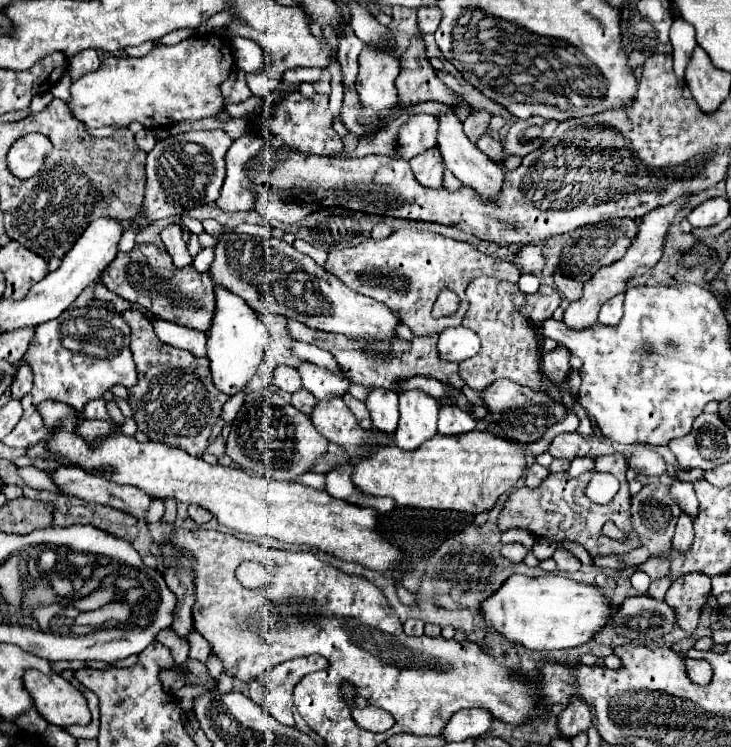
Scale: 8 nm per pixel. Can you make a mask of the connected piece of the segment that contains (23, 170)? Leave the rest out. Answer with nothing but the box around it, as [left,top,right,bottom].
[8,134,52,180]

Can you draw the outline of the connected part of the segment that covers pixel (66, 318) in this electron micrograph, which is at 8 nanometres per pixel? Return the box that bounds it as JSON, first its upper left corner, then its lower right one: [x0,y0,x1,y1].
[2,308,136,448]

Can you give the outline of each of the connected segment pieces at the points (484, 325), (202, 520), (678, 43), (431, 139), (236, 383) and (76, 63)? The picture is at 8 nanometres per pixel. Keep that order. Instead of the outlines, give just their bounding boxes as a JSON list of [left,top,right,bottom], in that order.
[[460,276,562,392],[188,506,212,526],[670,18,696,82],[398,112,440,160],[206,284,268,396],[70,50,100,80]]

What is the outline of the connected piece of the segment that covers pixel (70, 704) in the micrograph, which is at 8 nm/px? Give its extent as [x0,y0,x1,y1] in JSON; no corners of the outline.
[24,670,92,728]

